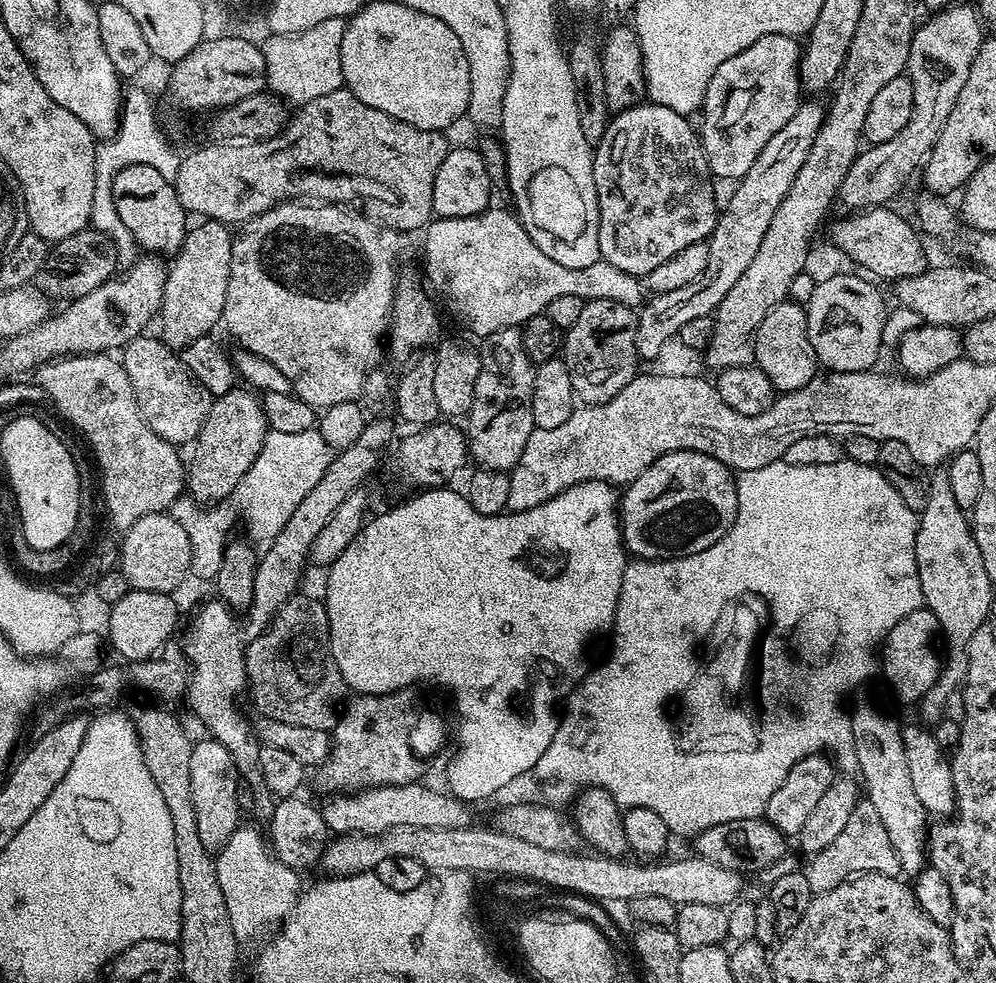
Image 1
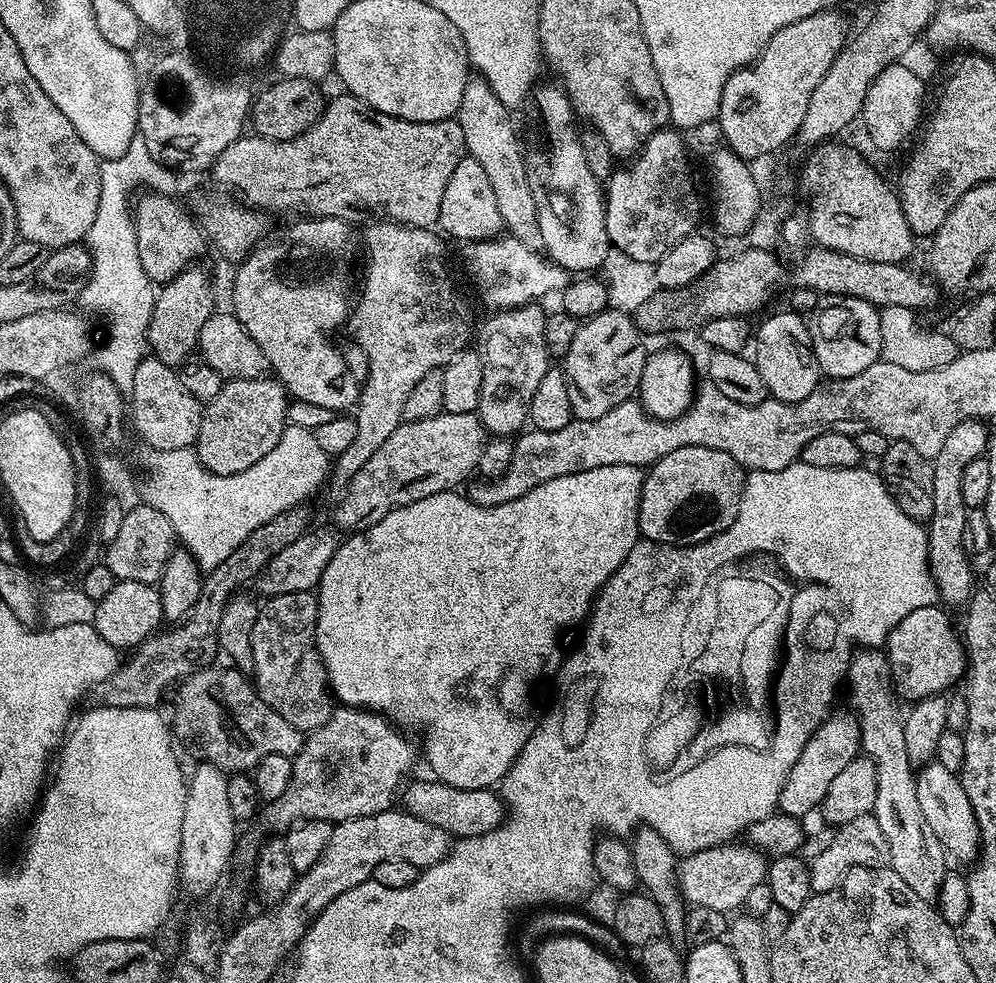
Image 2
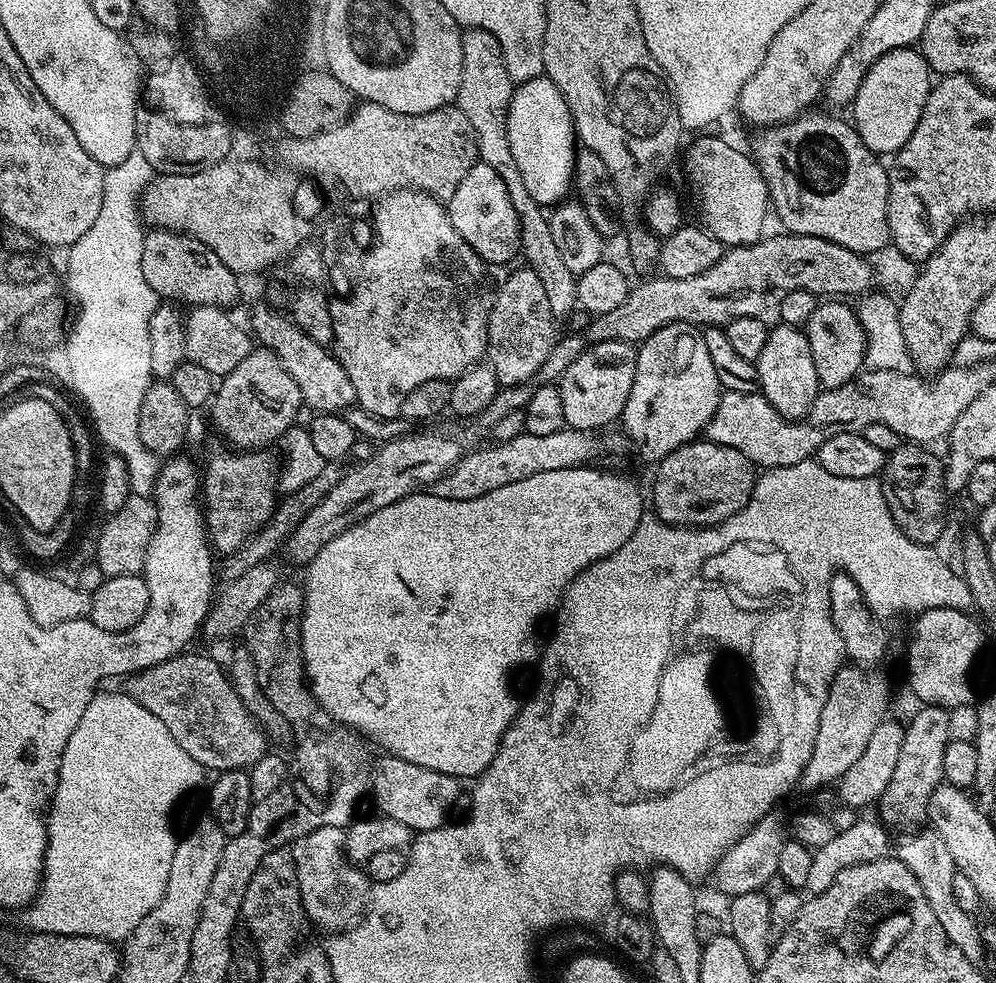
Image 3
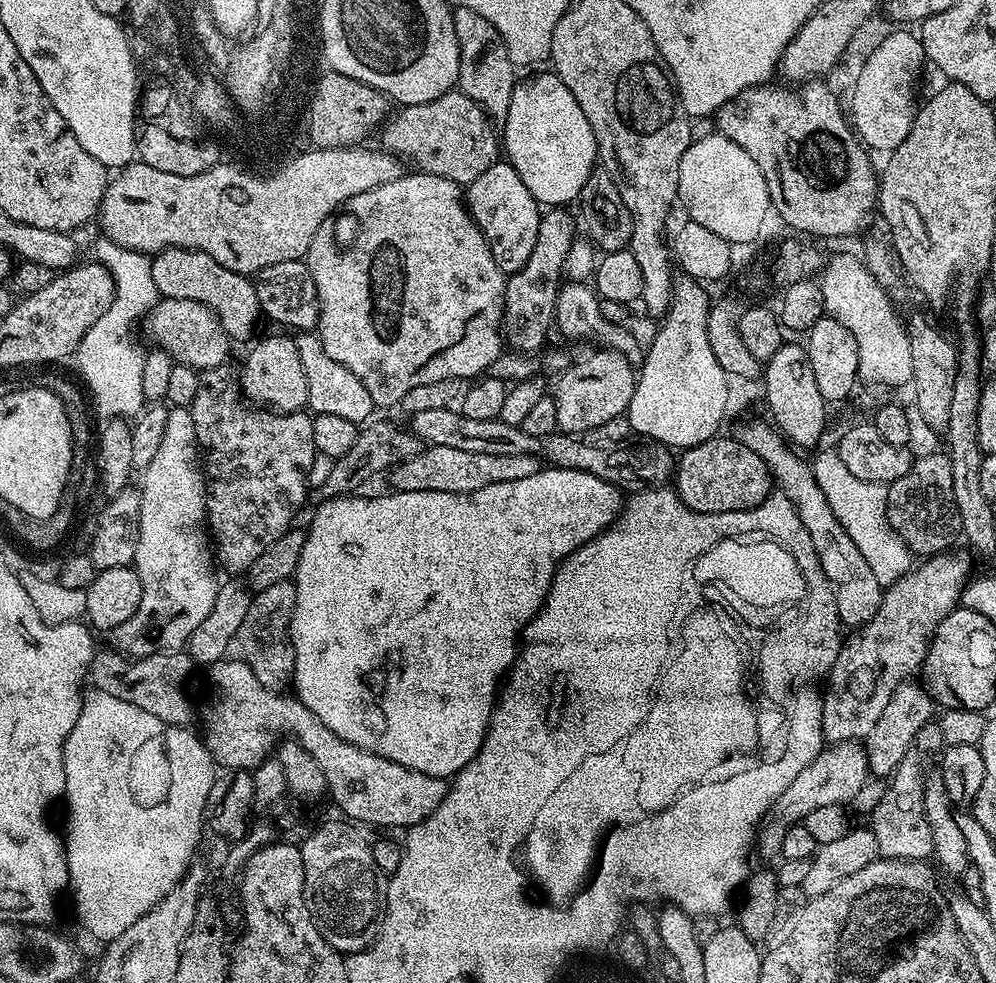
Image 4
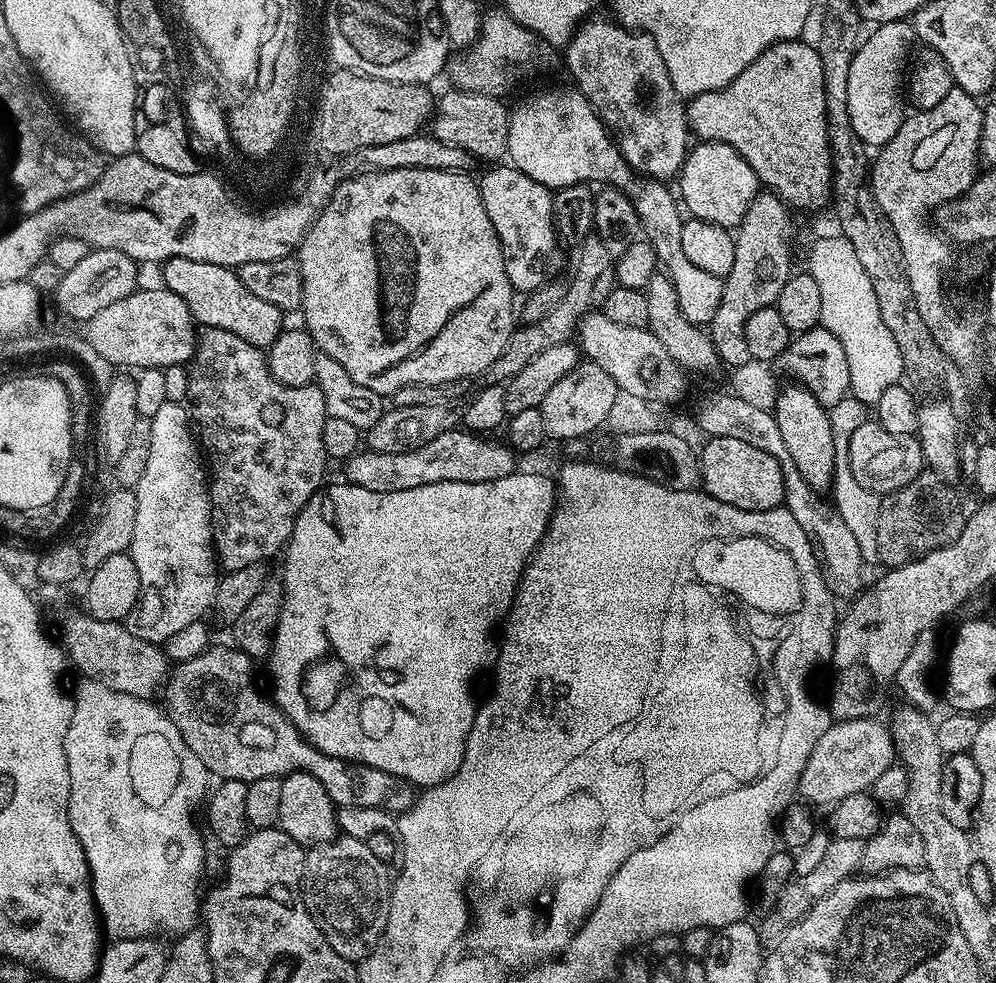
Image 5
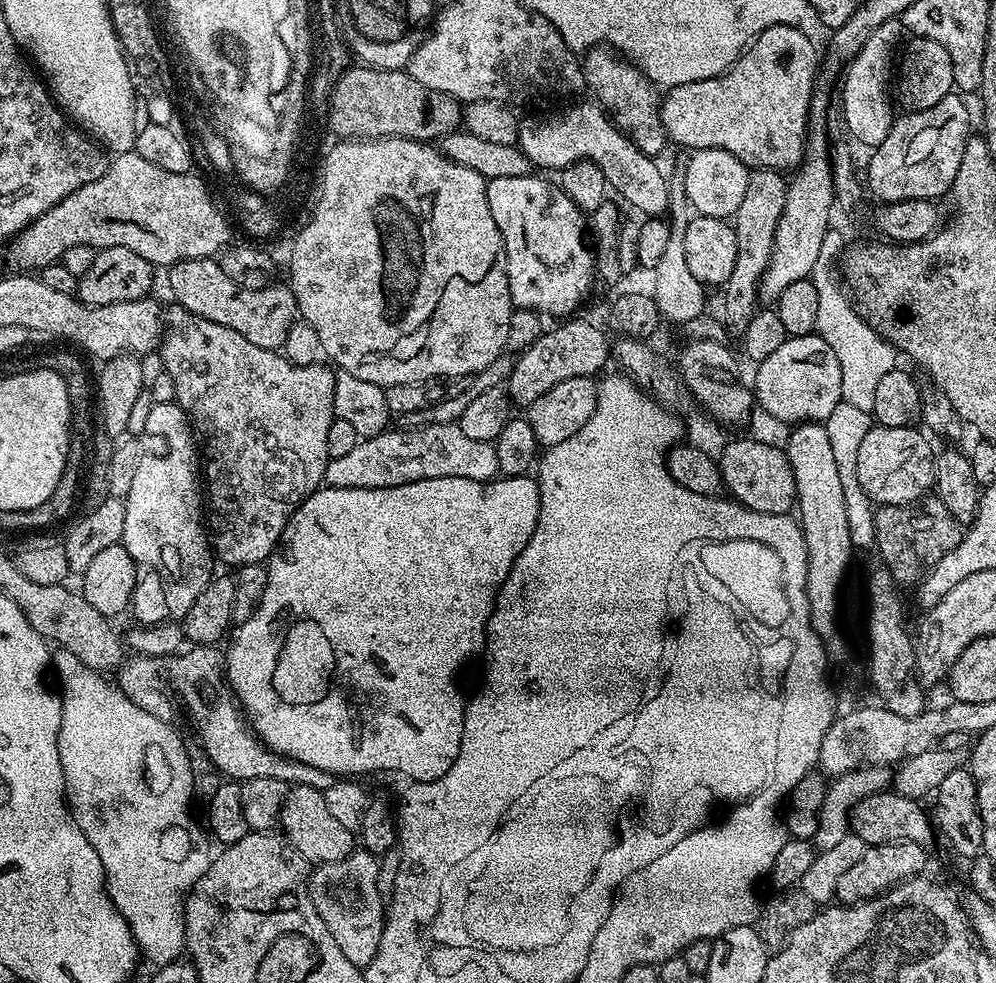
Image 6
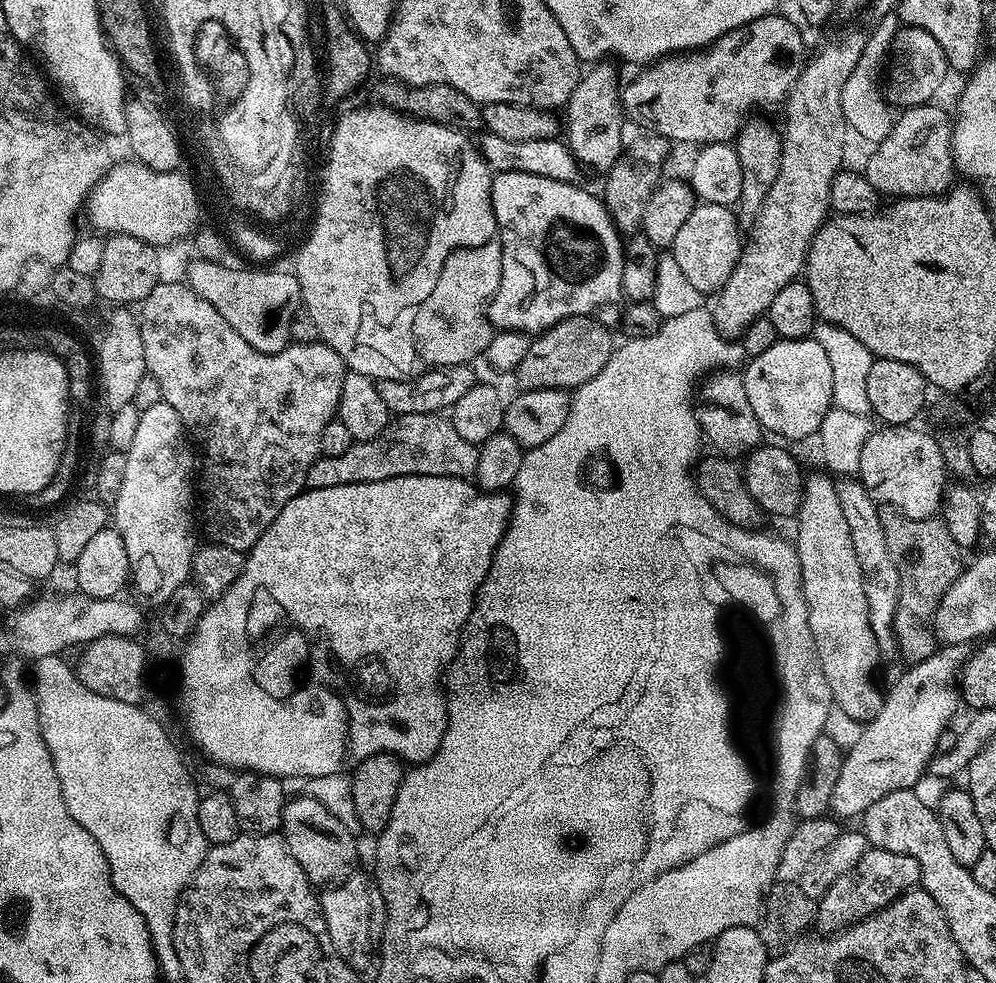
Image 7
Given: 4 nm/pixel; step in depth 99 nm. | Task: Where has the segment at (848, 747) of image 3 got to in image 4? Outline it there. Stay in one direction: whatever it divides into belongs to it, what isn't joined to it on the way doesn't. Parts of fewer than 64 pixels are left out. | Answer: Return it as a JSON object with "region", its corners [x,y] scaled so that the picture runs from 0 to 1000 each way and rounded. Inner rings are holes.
{"region":[[[960,561],[933,566],[921,573],[916,581],[891,595],[878,629],[873,629],[866,639],[856,642],[852,646],[855,648],[841,659],[837,673],[830,681],[823,713],[825,743],[832,758],[870,751],[890,714],[894,714],[894,706],[927,681],[942,633],[962,617],[964,605],[974,589],[973,563]]]}

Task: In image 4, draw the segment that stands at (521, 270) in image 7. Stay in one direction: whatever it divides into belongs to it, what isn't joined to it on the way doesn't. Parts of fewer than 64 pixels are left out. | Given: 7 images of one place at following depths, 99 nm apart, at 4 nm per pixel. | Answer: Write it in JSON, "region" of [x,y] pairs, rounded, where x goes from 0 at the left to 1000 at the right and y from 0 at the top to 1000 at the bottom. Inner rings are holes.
{"region":[[[499,165],[484,173],[484,177],[480,177],[480,181],[468,189],[468,211],[488,242],[492,258],[502,274],[508,279],[524,275],[540,242],[544,210],[536,197],[528,193],[528,185],[524,185],[516,169],[509,165]]]}

